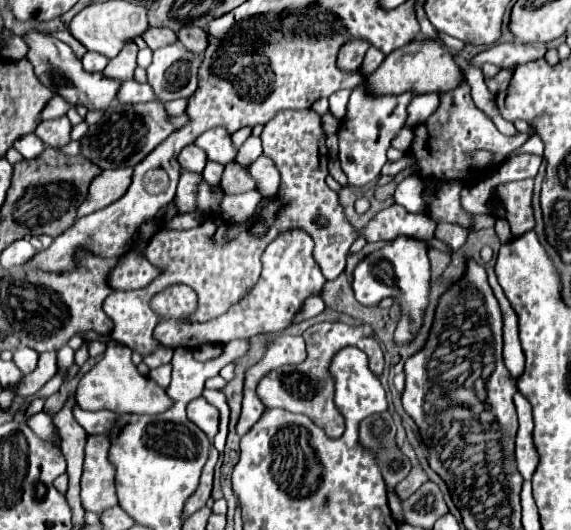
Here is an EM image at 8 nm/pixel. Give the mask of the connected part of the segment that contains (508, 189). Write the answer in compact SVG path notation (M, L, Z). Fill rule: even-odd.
M526 179L517 182L501 184L493 190L493 202L501 204L505 208L505 218L511 226L513 236L521 236L535 226L533 216L534 179Z

